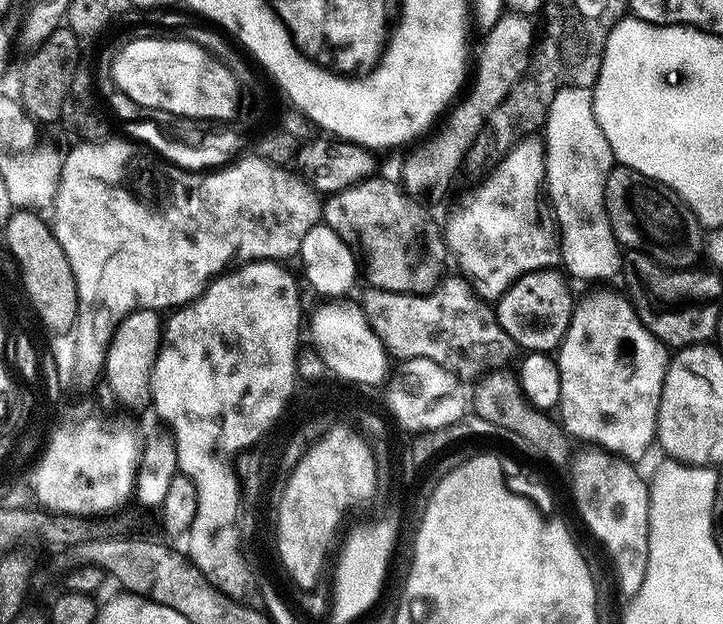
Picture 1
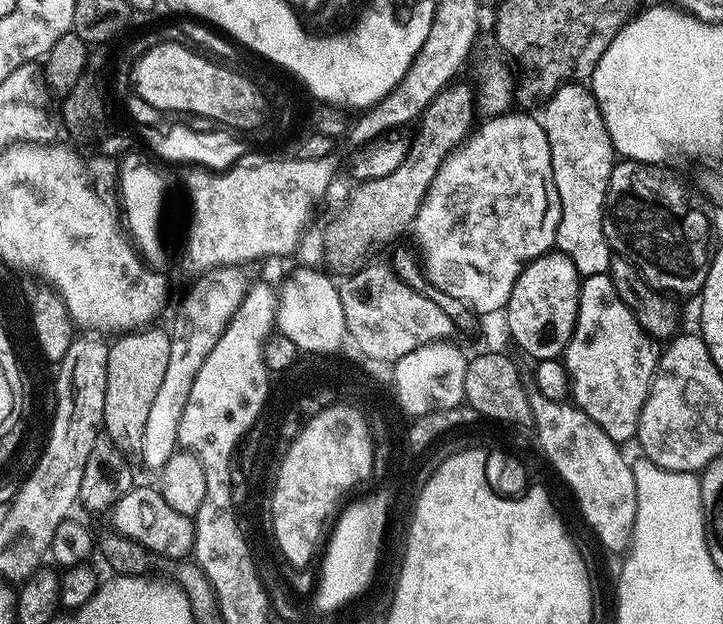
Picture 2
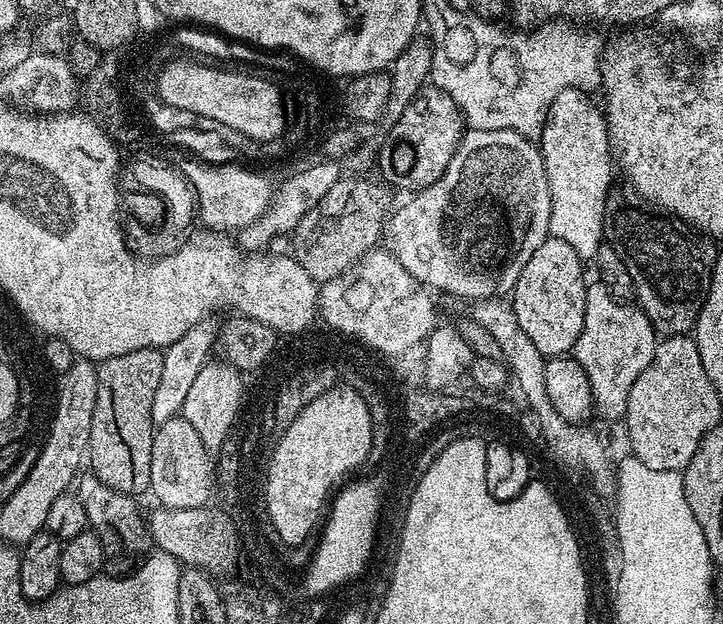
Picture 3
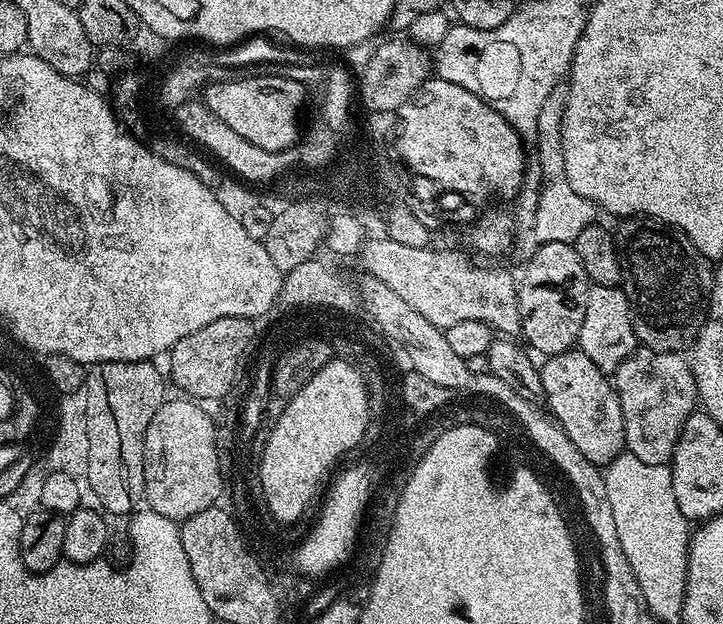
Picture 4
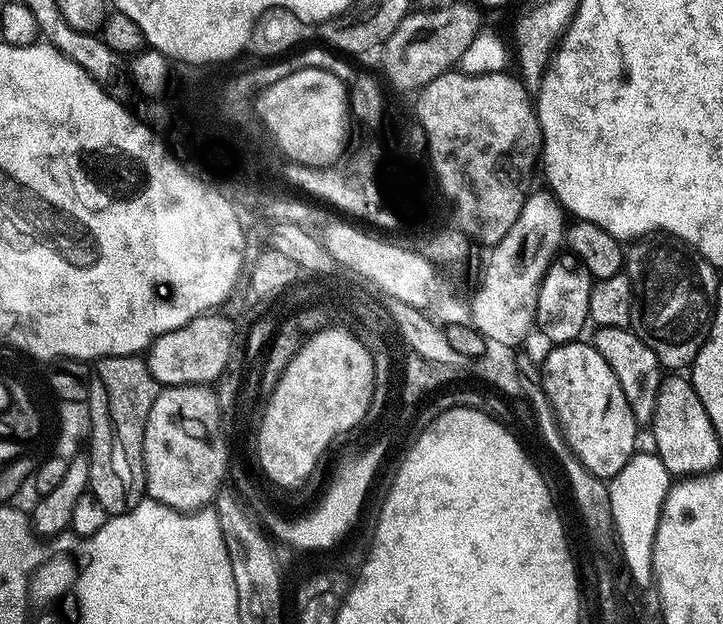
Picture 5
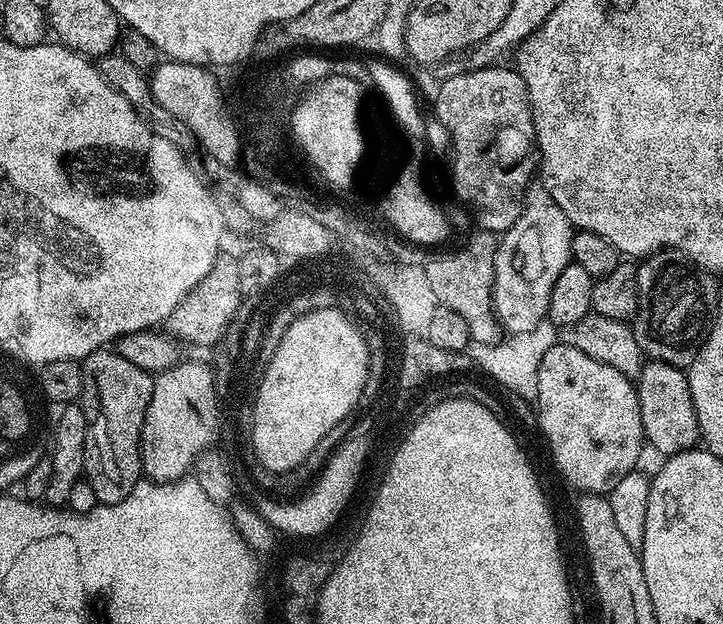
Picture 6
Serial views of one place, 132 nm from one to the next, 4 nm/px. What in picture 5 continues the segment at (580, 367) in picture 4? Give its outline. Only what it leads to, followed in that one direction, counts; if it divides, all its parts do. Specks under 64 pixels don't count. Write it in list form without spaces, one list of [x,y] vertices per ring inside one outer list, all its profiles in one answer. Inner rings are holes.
[[[569,342],[549,347],[548,357],[542,360],[542,383],[545,394],[556,413],[556,421],[563,432],[564,441],[572,447],[586,471],[607,482],[630,462],[632,453],[637,451],[636,431],[638,425],[630,406],[626,402],[626,394],[622,394],[622,386],[618,386],[618,378],[614,378],[614,370],[606,366],[606,358],[598,354],[592,343]]]

